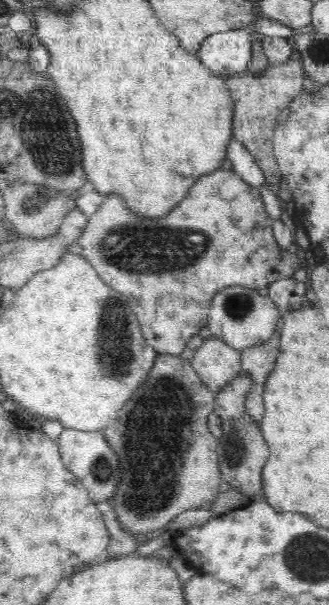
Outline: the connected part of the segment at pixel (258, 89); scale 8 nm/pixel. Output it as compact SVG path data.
M286 60L282 70L278 66L270 66L261 73L253 74L247 69L224 78L230 90L233 107L233 137L244 145L248 154L252 155L254 162L266 176L266 183L272 185L279 183L282 178L275 154L273 153L273 134L276 130L277 117L292 100L304 92L306 75L302 64L293 60Z

